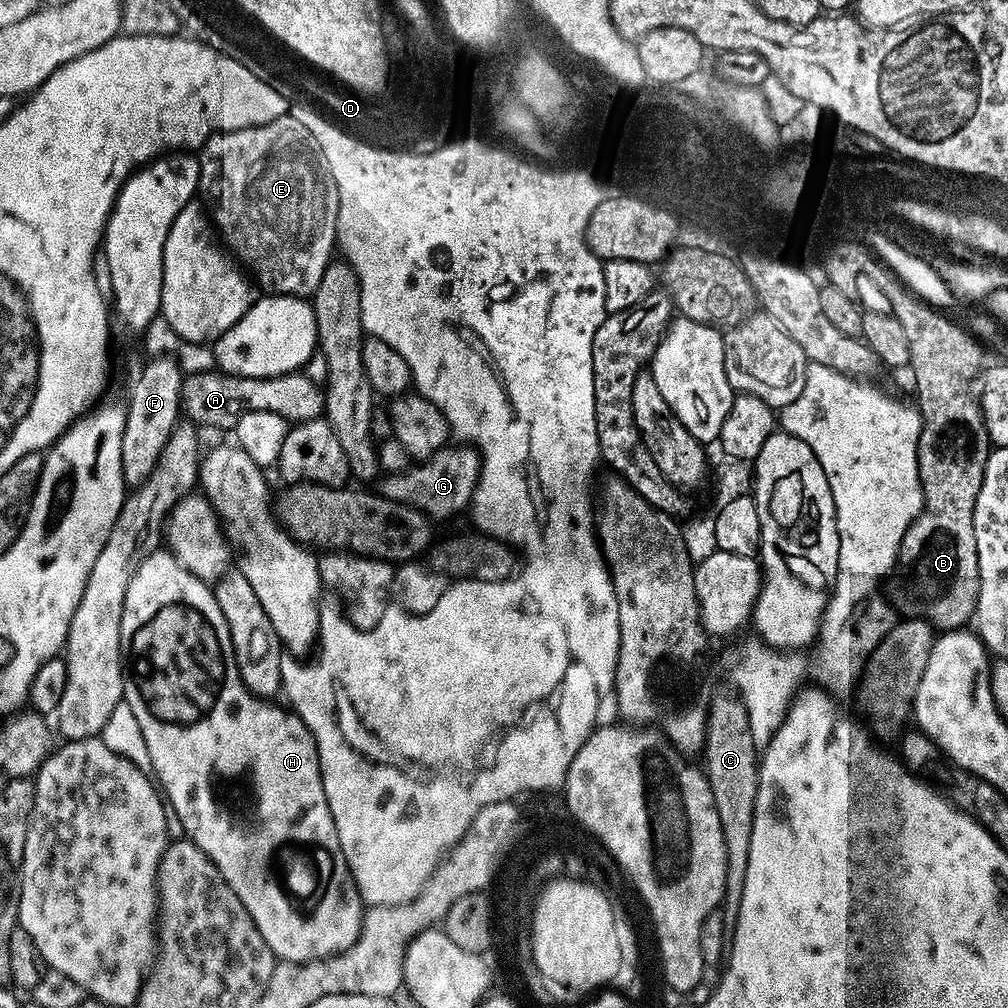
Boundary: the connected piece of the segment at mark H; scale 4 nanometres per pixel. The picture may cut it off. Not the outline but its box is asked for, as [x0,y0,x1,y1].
[120,550,366,964]

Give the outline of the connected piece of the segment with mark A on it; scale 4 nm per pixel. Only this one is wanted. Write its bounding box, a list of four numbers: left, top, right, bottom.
[180,370,325,430]

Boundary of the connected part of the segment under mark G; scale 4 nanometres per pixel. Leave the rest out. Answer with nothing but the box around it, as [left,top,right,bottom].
[378,446,480,522]

